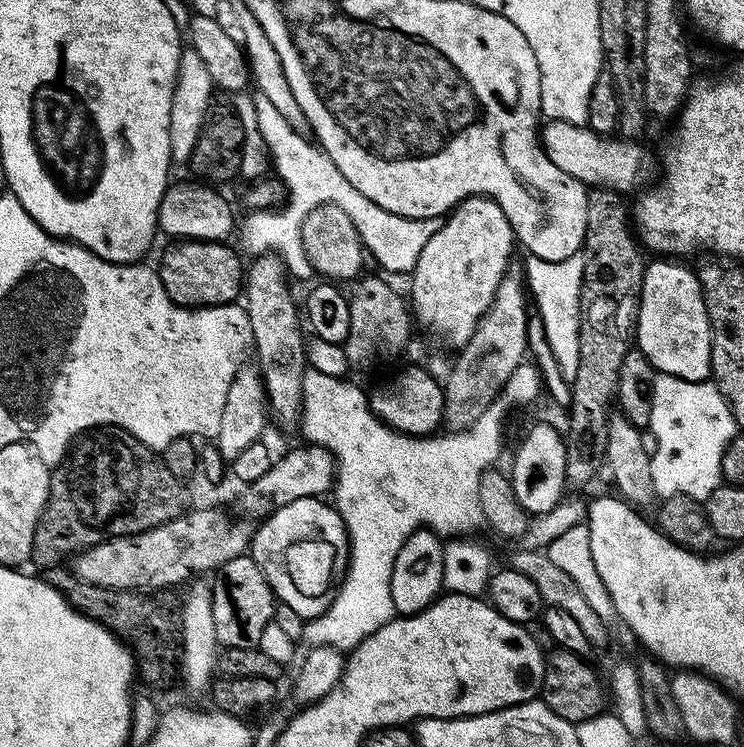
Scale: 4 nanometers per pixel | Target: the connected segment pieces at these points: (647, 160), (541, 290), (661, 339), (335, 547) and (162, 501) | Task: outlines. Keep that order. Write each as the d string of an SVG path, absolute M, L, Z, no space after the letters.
M561 120L547 121L539 133L540 143L547 157L550 158L550 162L590 188L608 188L627 194L635 186L637 180L646 182L660 170L651 152L642 146L643 143L637 141L597 134L586 126Z
M581 253L571 255L562 262L546 262L545 259L527 257L524 265L525 283L536 314L541 318L548 345L560 366L564 380L571 383L580 365L580 296L584 283L585 260Z
M654 258L645 265L634 342L657 373L706 382L712 371L712 328L699 275L678 260Z
M307 496L289 504L279 505L273 511L276 513L261 528L259 525L252 533L250 545L252 560L258 562L277 601L286 603L304 621L321 616L330 607L332 599L337 594L334 586L339 585L344 573L348 571L348 541L350 539L348 526L335 507L331 503L323 504L324 502L323 499Z
M101 426L86 432L81 432L78 439L69 447L68 455L51 469L52 477L50 478L50 490L48 491L48 501L44 507L44 513L40 515L40 521L36 527L34 534L34 542L32 543L32 554L35 563L52 564L55 560L60 560L63 556L67 558L75 557L76 553L84 552L88 548L92 548L95 544L100 544L103 540L109 540L115 536L129 536L135 532L142 530L150 530L159 524L168 524L176 516L183 516L186 511L184 505L184 488L185 481L180 480L174 474L170 474L170 470L166 470L163 459L153 449L147 448L138 438L134 438L124 428L115 426Z

